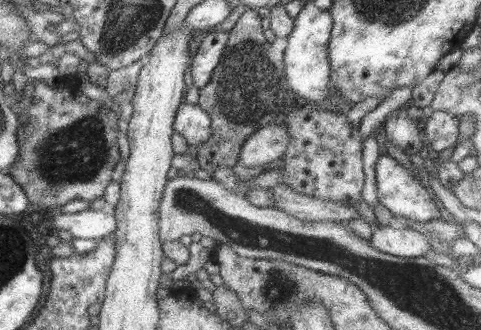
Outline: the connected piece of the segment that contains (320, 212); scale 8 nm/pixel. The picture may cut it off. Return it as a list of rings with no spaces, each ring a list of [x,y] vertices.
[[[283,184],[271,187],[270,194],[272,194],[272,204],[276,209],[282,210],[288,216],[293,216],[298,220],[347,222],[354,218],[363,219],[356,213],[354,206],[342,206],[337,202],[328,202],[327,200],[300,195]]]

